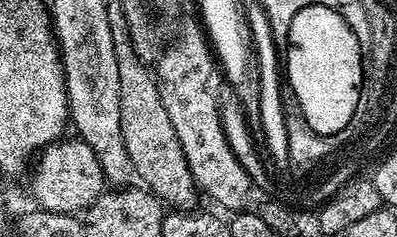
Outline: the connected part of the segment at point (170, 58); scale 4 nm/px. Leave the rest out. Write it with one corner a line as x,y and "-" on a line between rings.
186,22
182,23
177,37
157,59
157,83
161,100
198,189
204,195
207,193
217,205
224,206
230,212
239,212
246,207
243,205
251,190
253,191
253,183
245,168
241,168
241,164
233,156
229,140
225,140
225,132
219,119
221,74
213,57
212,47
198,25
195,27
193,23

